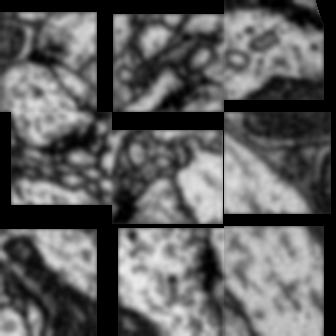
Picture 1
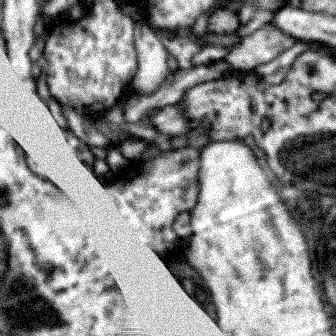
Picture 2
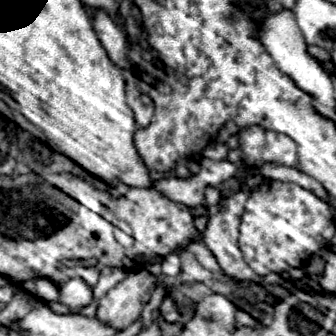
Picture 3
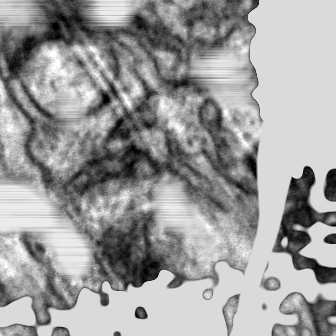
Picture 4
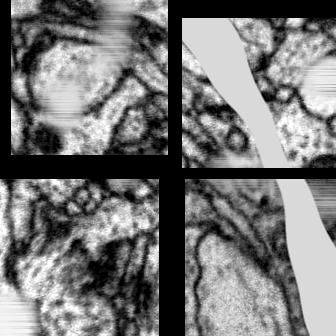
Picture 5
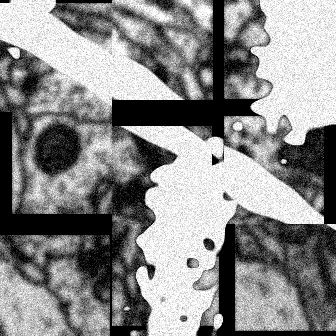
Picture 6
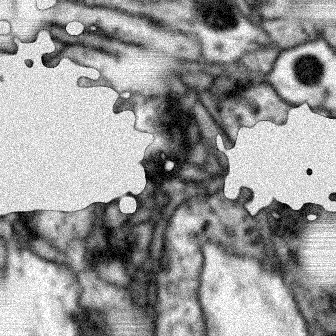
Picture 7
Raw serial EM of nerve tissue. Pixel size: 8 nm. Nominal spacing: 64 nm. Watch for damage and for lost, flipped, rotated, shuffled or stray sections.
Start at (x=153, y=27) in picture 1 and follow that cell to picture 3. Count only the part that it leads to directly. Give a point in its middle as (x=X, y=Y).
(x=169, y=312)

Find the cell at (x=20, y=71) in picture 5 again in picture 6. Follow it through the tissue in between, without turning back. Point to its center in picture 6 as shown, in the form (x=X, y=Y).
(x=16, y=96)

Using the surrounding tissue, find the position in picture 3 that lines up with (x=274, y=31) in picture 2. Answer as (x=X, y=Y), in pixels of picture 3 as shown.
(x=122, y=315)

